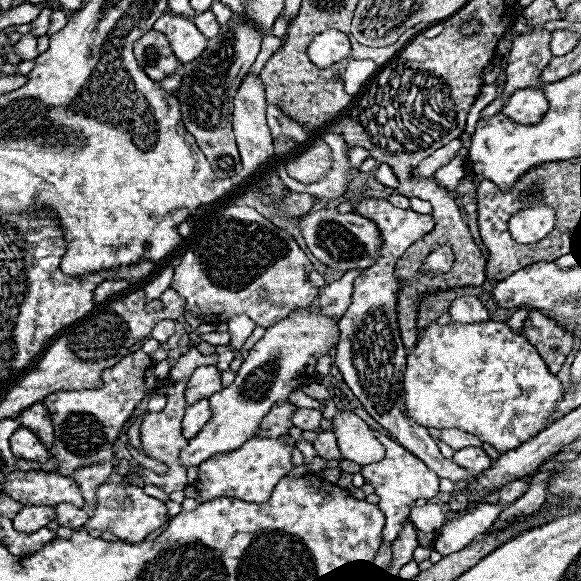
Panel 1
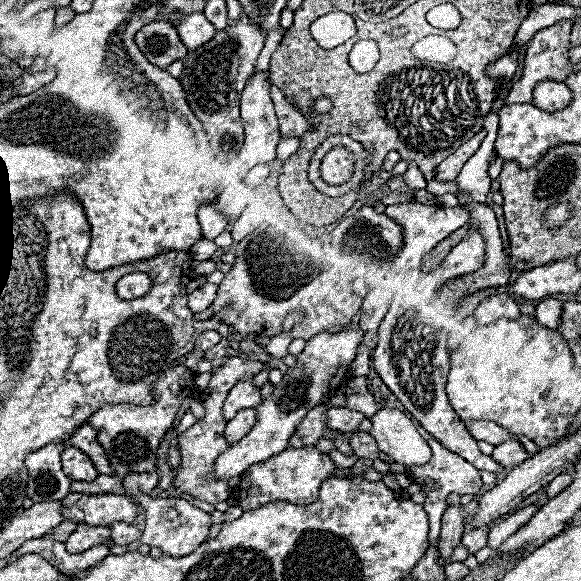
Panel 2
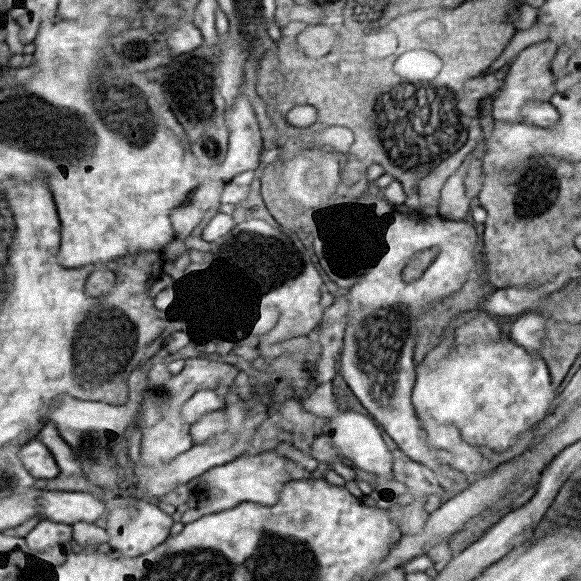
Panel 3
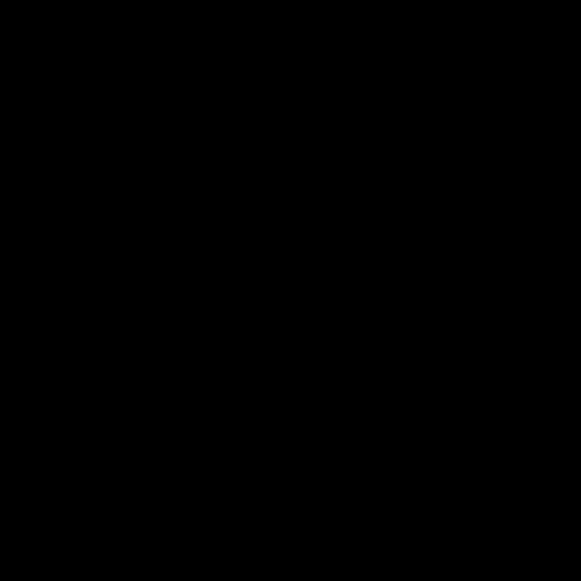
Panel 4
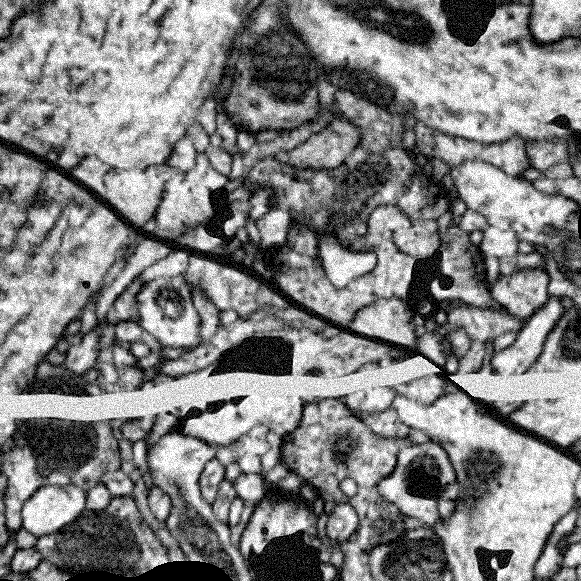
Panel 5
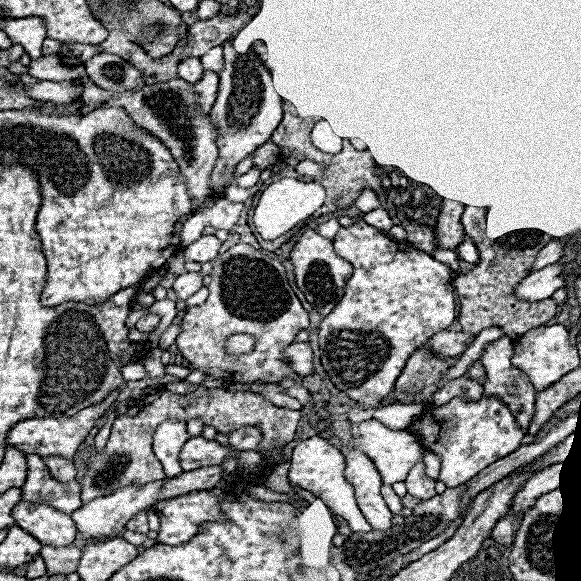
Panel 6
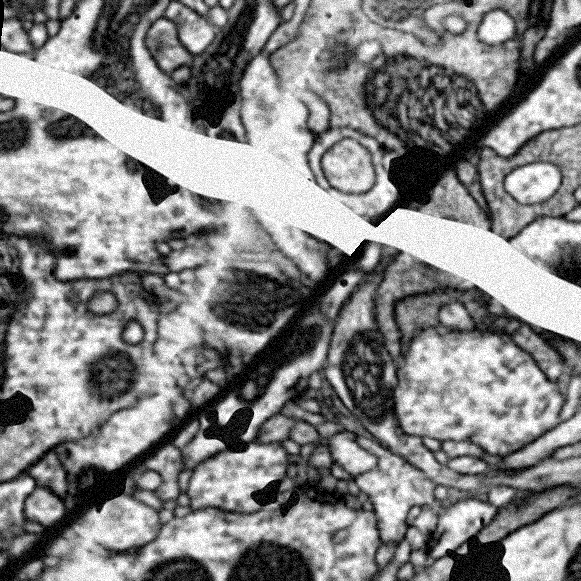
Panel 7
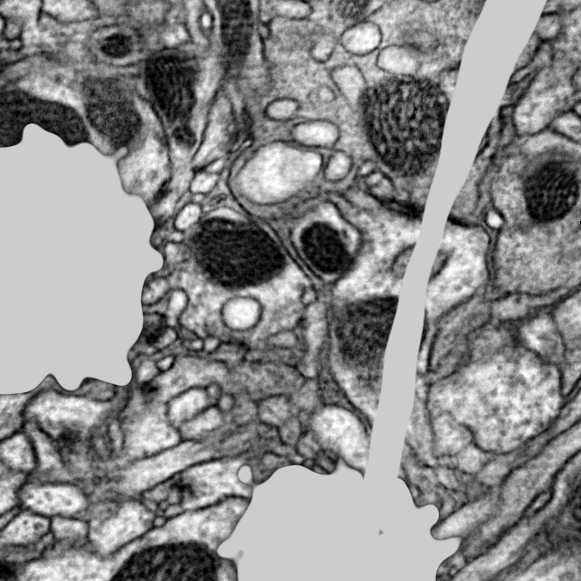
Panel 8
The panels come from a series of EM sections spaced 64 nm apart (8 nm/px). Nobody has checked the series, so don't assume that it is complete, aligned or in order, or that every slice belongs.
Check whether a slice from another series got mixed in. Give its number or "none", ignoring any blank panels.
5

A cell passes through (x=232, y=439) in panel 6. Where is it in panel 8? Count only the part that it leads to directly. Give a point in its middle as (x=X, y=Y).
(x=275, y=411)

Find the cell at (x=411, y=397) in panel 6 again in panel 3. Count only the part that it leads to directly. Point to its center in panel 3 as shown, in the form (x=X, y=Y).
(x=433, y=319)

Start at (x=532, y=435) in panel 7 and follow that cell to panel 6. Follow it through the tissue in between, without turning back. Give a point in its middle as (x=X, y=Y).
(x=468, y=436)

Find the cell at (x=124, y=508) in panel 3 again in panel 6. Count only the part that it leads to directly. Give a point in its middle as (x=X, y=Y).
(x=100, y=561)

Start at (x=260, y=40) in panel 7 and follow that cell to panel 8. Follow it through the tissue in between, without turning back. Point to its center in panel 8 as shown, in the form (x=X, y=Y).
(x=184, y=84)

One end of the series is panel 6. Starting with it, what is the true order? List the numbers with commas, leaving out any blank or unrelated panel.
6, 8, 3, 2, 1, 7

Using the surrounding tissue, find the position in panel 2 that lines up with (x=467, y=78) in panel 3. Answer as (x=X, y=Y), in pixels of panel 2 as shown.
(x=482, y=62)

